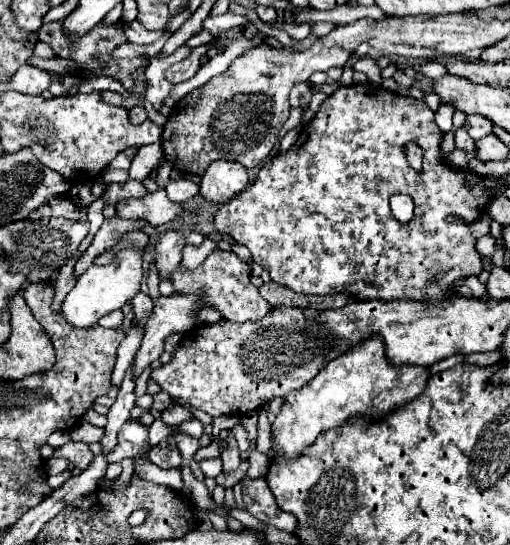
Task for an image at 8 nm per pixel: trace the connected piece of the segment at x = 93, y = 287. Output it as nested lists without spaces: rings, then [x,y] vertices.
[[[124,248],[114,254],[114,260],[106,266],[90,266],[84,274],[78,276],[76,286],[66,296],[62,304],[62,312],[66,314],[68,322],[74,326],[92,326],[100,318],[114,310],[121,309],[128,300],[132,300],[141,290],[143,280],[142,252],[134,248]]]

